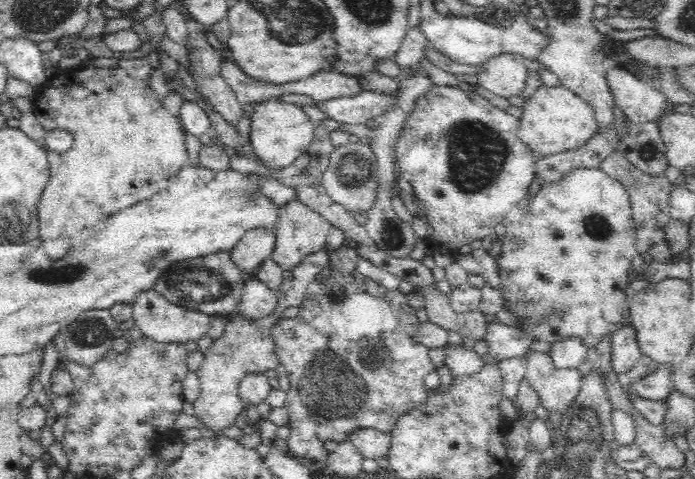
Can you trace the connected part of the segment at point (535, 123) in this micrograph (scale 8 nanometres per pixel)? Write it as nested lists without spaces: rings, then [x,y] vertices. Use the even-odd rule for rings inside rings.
[[[540,85],[523,107],[518,138],[540,156],[558,154],[584,146],[598,132],[594,108],[565,86]]]

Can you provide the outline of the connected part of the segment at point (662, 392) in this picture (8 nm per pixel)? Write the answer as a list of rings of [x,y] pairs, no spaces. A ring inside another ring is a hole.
[[[663,364],[657,372],[652,375],[632,382],[628,394],[634,397],[645,398],[646,400],[662,401],[674,392],[676,387],[672,383],[672,367],[670,364]]]

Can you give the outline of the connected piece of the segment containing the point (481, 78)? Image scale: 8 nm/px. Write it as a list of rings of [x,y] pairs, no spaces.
[[[514,52],[499,54],[478,67],[477,82],[492,94],[510,98],[520,96],[526,88],[528,66],[521,54]]]

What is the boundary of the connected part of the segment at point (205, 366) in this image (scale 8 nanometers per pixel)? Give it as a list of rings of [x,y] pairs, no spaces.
[[[298,264],[294,270],[294,286],[286,292],[278,292],[277,306],[272,314],[262,319],[246,319],[237,316],[227,322],[224,334],[205,352],[205,360],[197,370],[200,377],[200,396],[193,402],[195,416],[210,430],[224,432],[226,428],[240,424],[240,416],[244,414],[247,404],[239,396],[240,382],[251,373],[264,373],[275,370],[279,364],[275,354],[275,343],[271,337],[271,328],[282,319],[284,310],[300,307],[306,296],[306,286],[312,278],[310,264]]]

